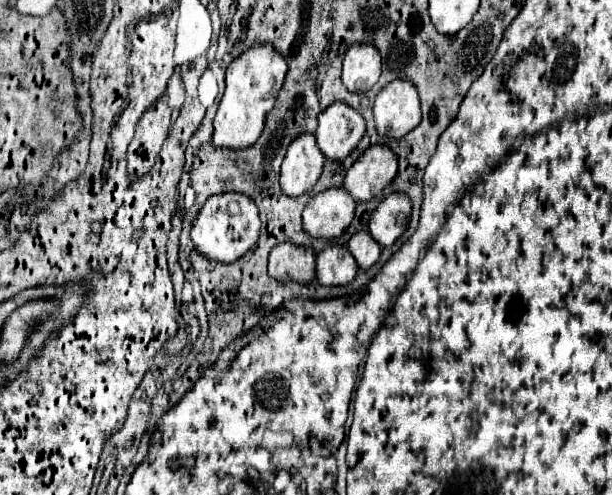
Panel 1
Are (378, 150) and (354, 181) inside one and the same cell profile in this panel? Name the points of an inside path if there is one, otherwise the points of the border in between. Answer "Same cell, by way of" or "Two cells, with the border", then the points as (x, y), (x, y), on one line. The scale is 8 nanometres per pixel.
Same cell, by way of (356, 178)

